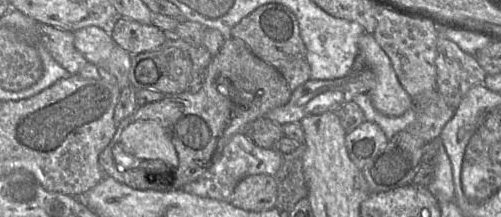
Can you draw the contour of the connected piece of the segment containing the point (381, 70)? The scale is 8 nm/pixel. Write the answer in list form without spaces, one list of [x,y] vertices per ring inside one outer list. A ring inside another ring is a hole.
[[[364,33],[358,41],[359,52],[366,59],[366,66],[375,75],[375,86],[369,91],[369,96],[373,106],[382,114],[389,117],[403,115],[413,107],[413,100],[400,84],[390,58],[381,48],[371,33]]]

